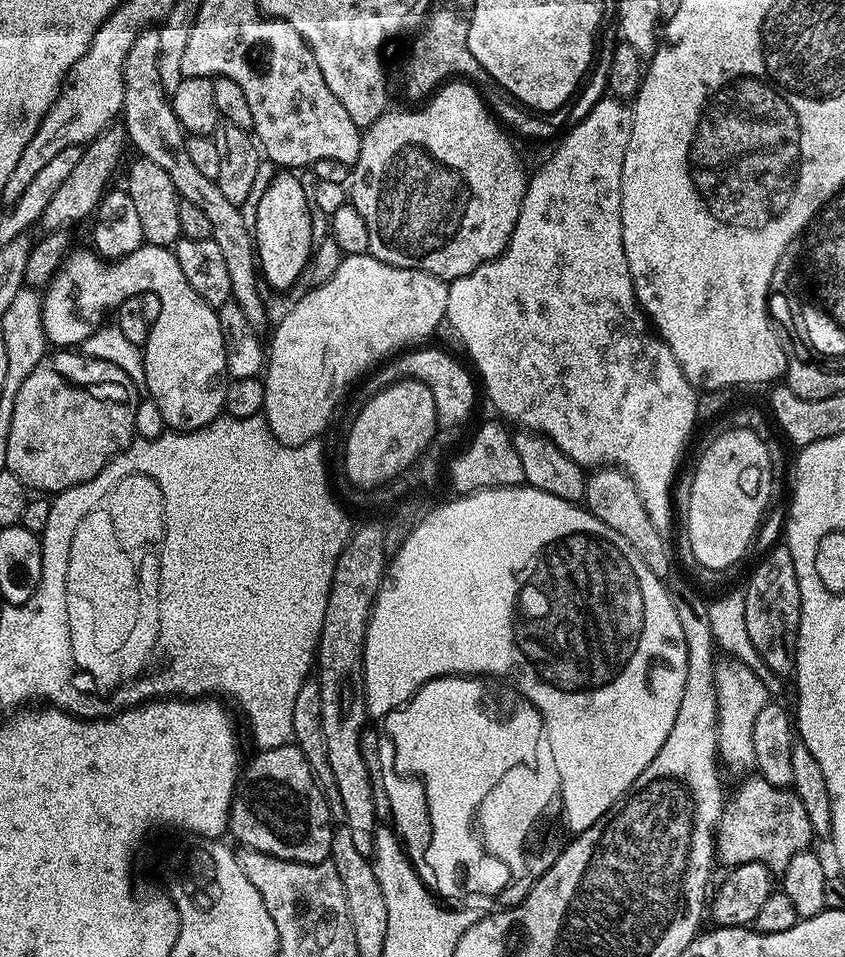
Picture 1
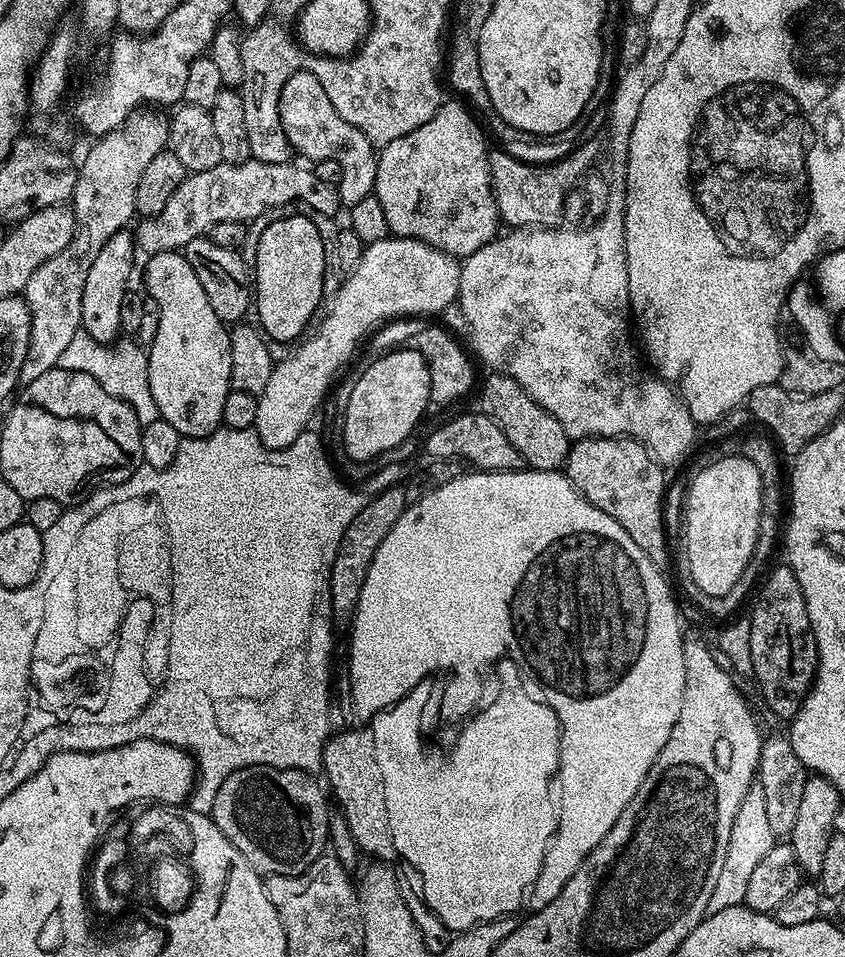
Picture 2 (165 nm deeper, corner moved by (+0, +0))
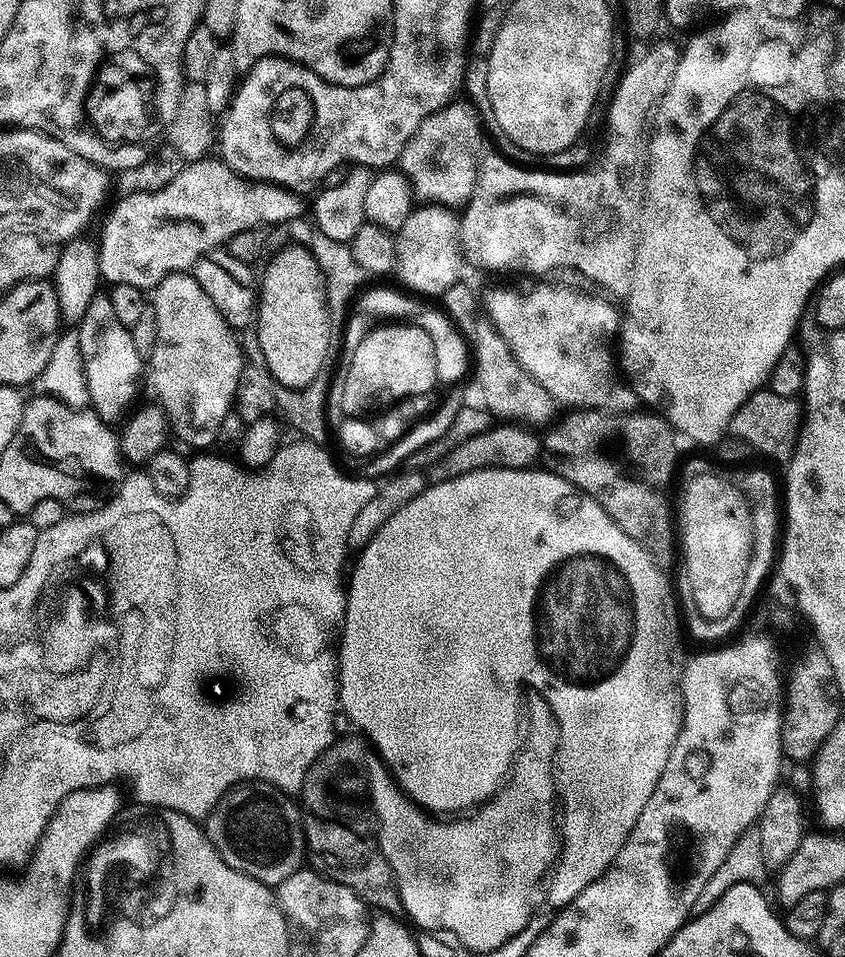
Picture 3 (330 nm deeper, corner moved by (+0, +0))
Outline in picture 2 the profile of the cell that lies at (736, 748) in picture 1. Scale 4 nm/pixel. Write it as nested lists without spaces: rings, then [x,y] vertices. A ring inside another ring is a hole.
[[[754,782],[746,790],[746,798],[742,798],[742,806],[734,818],[734,830],[730,830],[730,846],[726,846],[722,874],[718,874],[718,883],[710,893],[707,915],[713,916],[722,910],[730,910],[734,906],[744,904],[746,885],[750,882],[754,869],[777,843],[778,837],[774,830],[770,830],[770,821],[766,814],[766,794],[763,793],[760,783]]]

